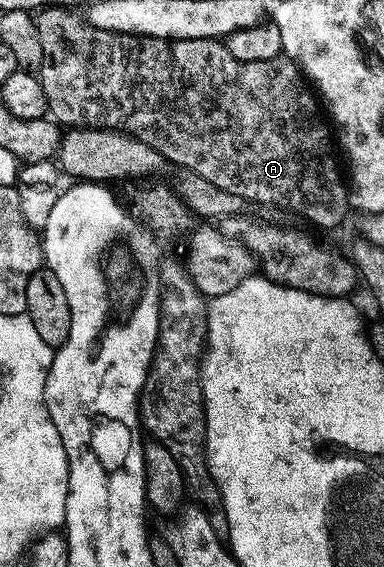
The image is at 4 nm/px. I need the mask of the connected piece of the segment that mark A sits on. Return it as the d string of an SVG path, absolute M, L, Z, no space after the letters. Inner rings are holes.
M215 38L185 40L185 44L179 44L175 48L175 58L177 58L177 64L179 64L179 70L181 70L181 76L183 76L183 98L181 98L181 106L179 106L183 112L173 116L173 122L171 122L171 128L167 128L167 134L137 134L134 136L135 140L155 148L155 152L159 152L165 157L166 163L173 165L174 162L174 167L195 172L199 176L203 176L203 180L209 180L215 188L239 196L246 203L258 202L261 206L278 206L281 210L290 210L291 213L306 218L311 225L322 226L325 230L339 225L344 220L345 213L350 213L351 210L347 182L343 177L342 167L340 170L337 167L336 160L333 159L332 148L328 146L330 127L327 125L323 114L323 119L321 119L321 114L317 111L317 106L319 107L318 99L315 97L314 91L307 85L306 79L296 62L290 62L284 56L272 58L269 62L235 60L235 56L231 56L231 52L227 52L224 41Z

